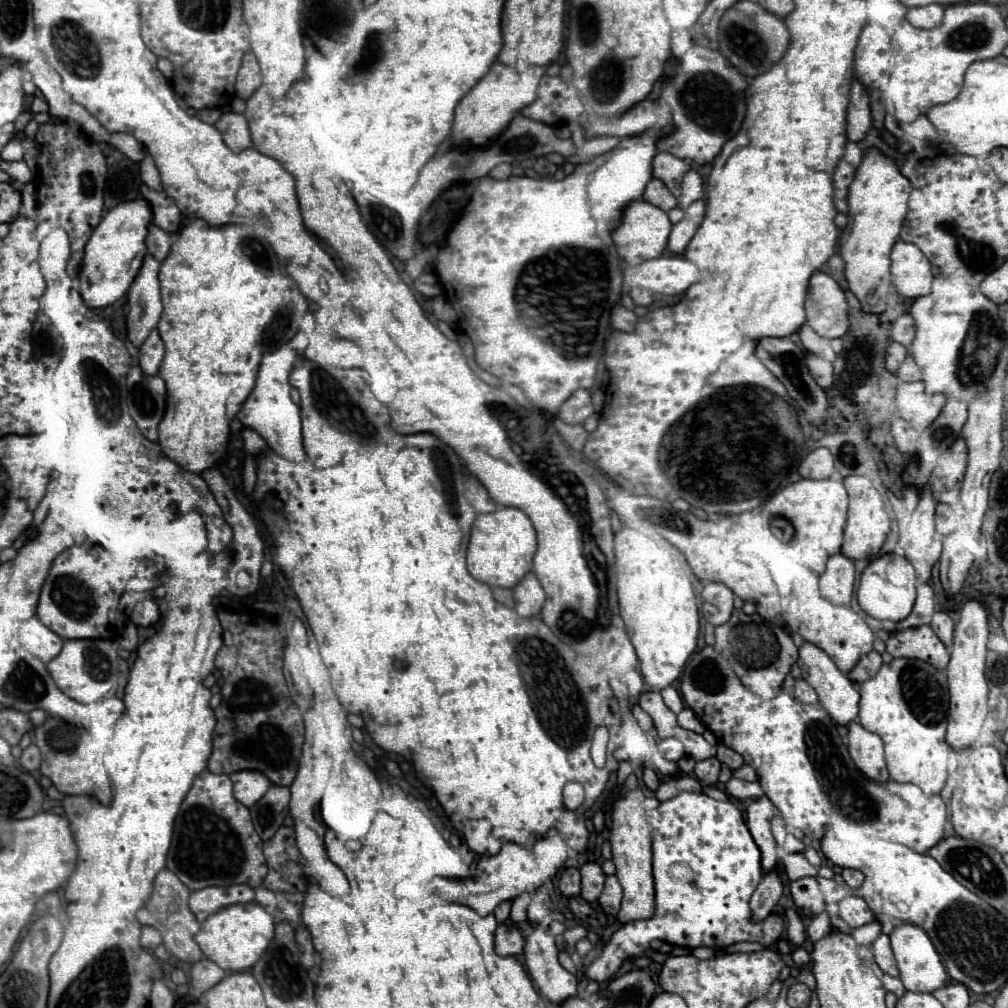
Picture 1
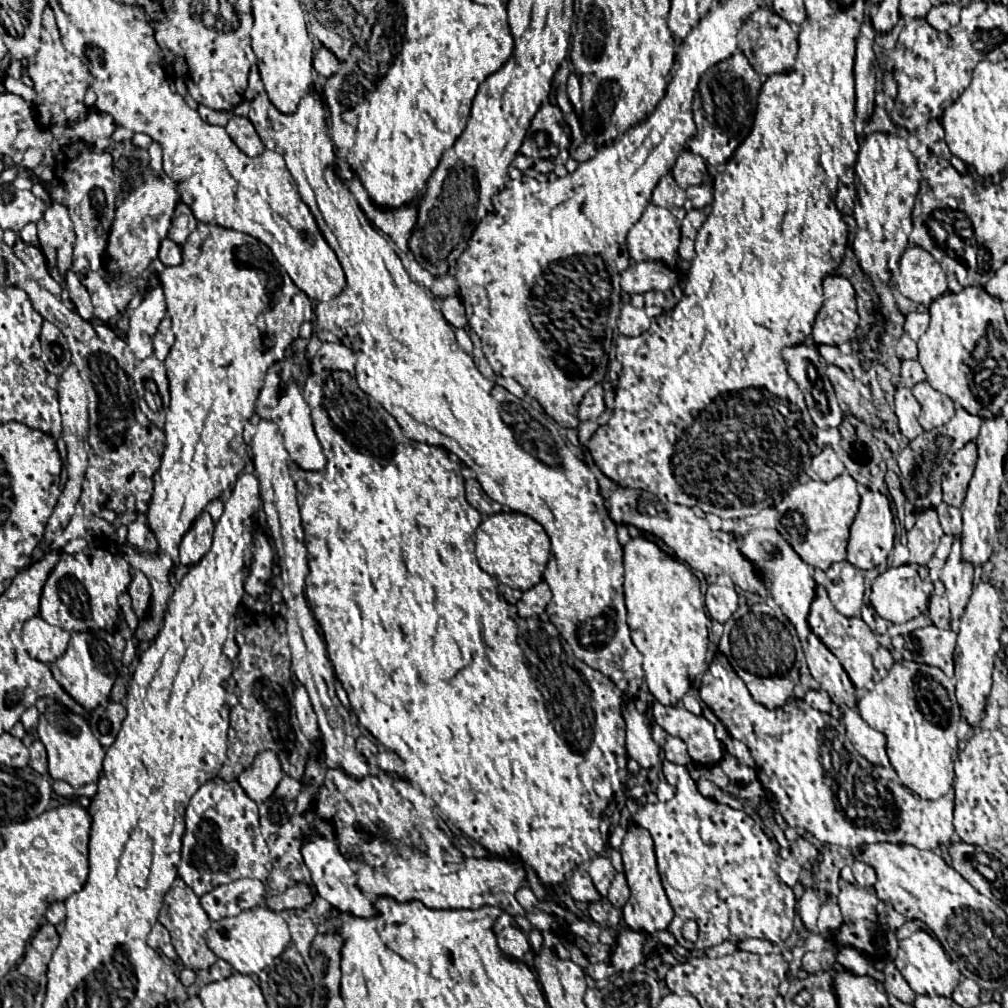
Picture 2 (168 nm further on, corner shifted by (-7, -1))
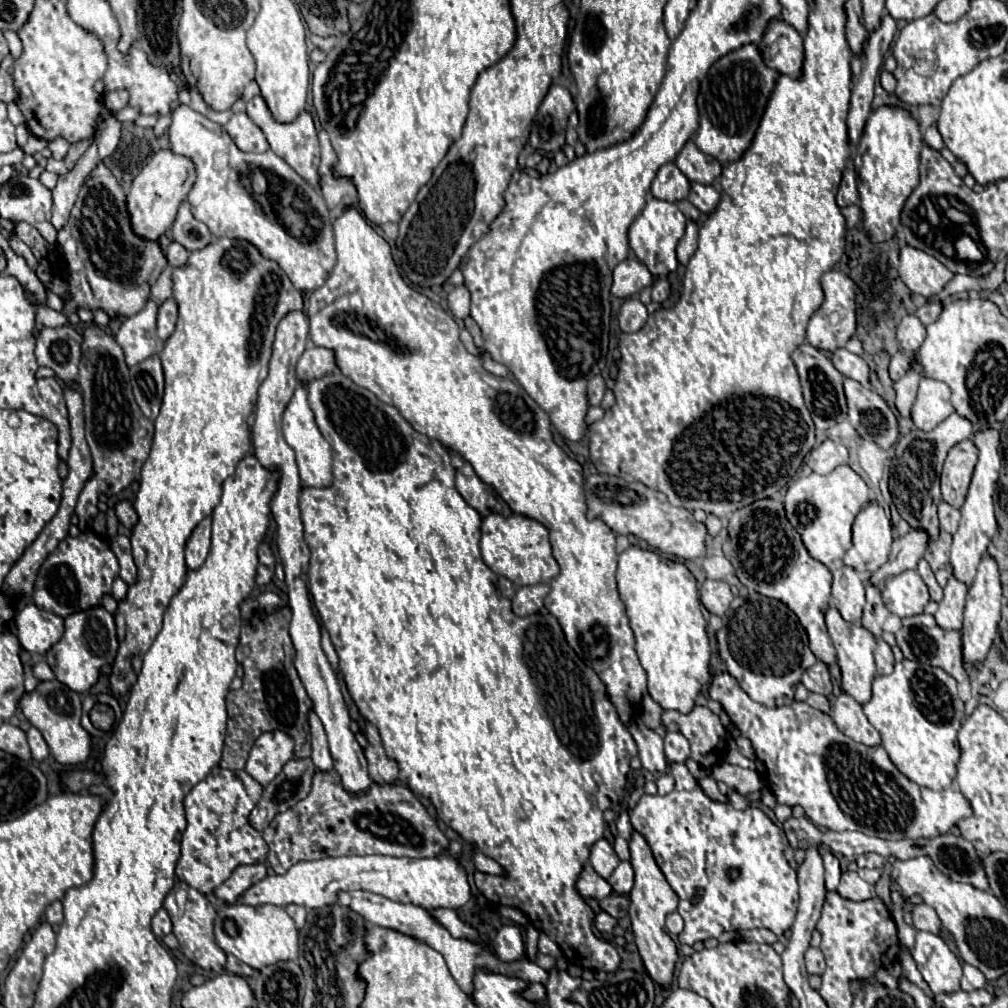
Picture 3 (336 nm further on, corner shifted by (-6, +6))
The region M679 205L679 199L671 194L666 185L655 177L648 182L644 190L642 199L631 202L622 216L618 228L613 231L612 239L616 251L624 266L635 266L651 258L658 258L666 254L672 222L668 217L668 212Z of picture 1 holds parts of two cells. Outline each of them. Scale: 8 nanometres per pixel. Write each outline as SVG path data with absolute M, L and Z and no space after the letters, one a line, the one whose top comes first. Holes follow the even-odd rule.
M655 177L646 185L642 199L645 202L654 204L654 206L658 206L658 208L665 210L667 213L672 210L672 208L680 206L679 199L676 199L670 190L666 188L666 185Z
M640 199L631 202L626 207L621 223L612 233L612 239L622 264L624 266L635 266L647 259L658 258L666 254L671 230L672 222L670 222L667 212L661 210L658 206L654 206L654 204L650 204L650 202Z

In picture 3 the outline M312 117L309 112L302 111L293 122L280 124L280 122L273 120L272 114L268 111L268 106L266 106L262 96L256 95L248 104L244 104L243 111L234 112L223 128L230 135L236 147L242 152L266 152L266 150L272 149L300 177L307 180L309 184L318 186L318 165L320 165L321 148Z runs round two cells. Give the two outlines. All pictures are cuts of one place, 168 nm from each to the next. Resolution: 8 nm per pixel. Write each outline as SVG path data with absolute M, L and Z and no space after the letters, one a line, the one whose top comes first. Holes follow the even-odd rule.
M255 96L248 104L244 104L244 111L247 116L252 119L254 124L260 127L260 130L266 135L266 140L270 144L277 156L283 158L300 177L307 180L309 184L315 186L319 185L318 165L320 165L321 148L318 141L317 131L315 128L315 122L307 111L302 111L296 120L288 124L280 124L273 120L272 114L268 111L266 102L262 99L262 96Z
M244 110L234 112L223 128L242 152L266 152L270 149L266 135Z

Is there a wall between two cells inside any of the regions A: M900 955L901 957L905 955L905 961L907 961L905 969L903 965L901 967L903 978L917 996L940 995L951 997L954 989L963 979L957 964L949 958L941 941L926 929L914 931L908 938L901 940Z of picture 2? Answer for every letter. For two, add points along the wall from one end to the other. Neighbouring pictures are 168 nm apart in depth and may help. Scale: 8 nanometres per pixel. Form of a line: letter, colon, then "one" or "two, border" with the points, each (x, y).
A: one

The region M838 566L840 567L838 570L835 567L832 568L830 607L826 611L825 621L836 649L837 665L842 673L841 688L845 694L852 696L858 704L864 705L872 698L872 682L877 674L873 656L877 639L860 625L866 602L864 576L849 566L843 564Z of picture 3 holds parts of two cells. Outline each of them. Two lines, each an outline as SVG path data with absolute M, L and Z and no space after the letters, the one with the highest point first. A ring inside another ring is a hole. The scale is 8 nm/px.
M843 564L838 570L832 568L833 581L831 584L830 605L849 623L861 623L865 606L864 576Z
M831 605L826 611L825 621L833 646L836 649L837 665L842 673L841 688L845 694L852 696L858 704L864 705L872 698L872 682L875 674L877 674L873 656L877 639L859 623L846 622L840 612Z

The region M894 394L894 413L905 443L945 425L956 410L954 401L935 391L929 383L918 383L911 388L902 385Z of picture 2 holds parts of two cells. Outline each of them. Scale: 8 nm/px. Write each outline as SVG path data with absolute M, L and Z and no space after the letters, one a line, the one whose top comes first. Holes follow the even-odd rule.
M918 383L910 391L920 405L918 423L924 432L941 427L952 419L956 407L950 397L938 393L929 383Z
M903 385L894 394L893 407L898 419L899 431L901 431L905 443L913 442L924 434L924 430L918 423L920 405L913 398L910 388L905 388Z

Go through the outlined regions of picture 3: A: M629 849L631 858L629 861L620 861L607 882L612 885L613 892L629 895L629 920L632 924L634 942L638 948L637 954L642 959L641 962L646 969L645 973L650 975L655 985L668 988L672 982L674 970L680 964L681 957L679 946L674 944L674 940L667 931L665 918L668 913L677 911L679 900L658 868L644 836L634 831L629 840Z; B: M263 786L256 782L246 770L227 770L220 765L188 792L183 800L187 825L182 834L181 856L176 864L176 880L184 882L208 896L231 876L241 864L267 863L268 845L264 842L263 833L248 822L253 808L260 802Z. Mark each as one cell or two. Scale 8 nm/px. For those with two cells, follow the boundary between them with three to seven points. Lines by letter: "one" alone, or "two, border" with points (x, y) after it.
A: two, border (629, 860), (634, 872), (633, 885), (628, 892), (629, 894)
B: one

